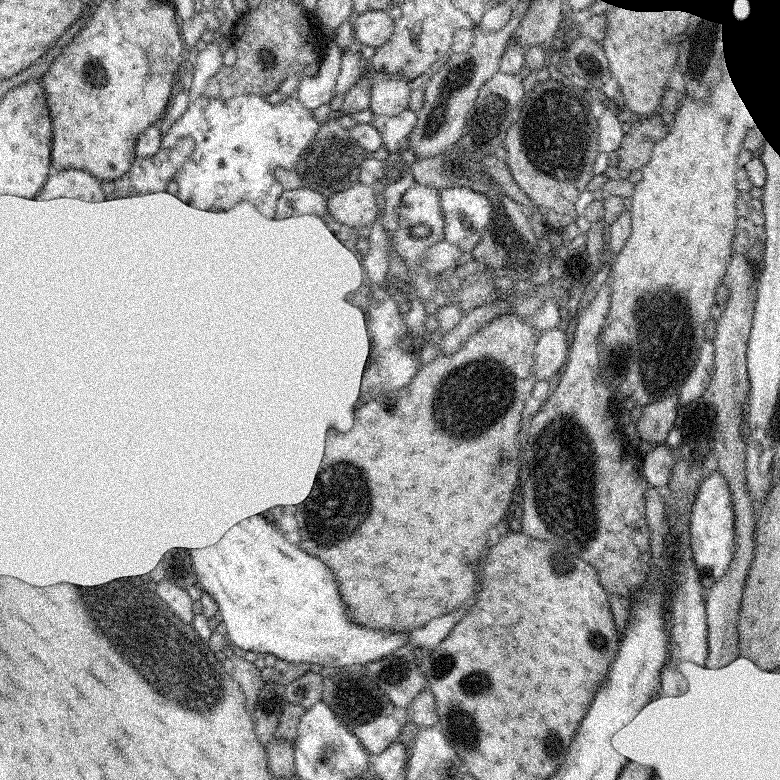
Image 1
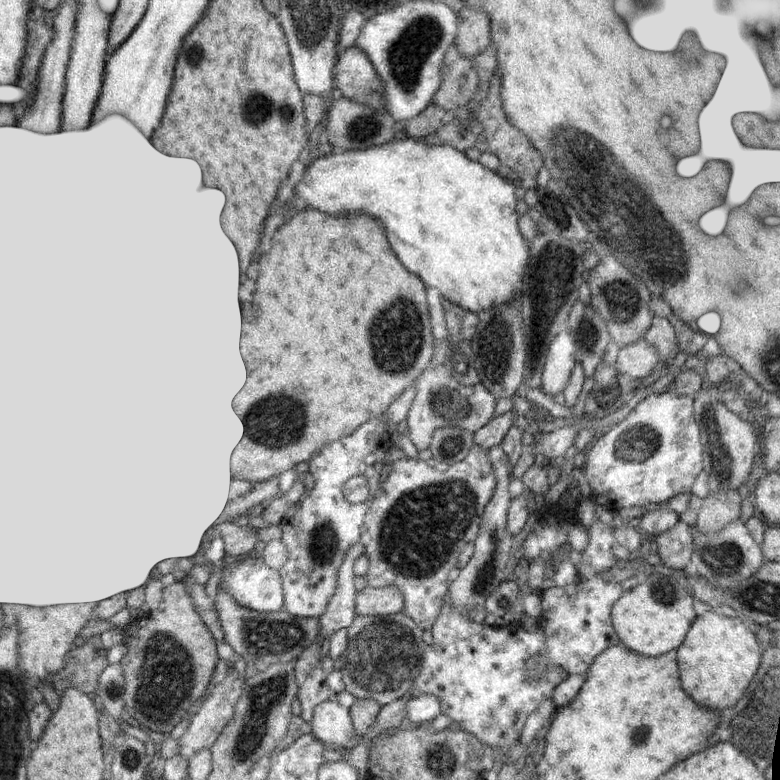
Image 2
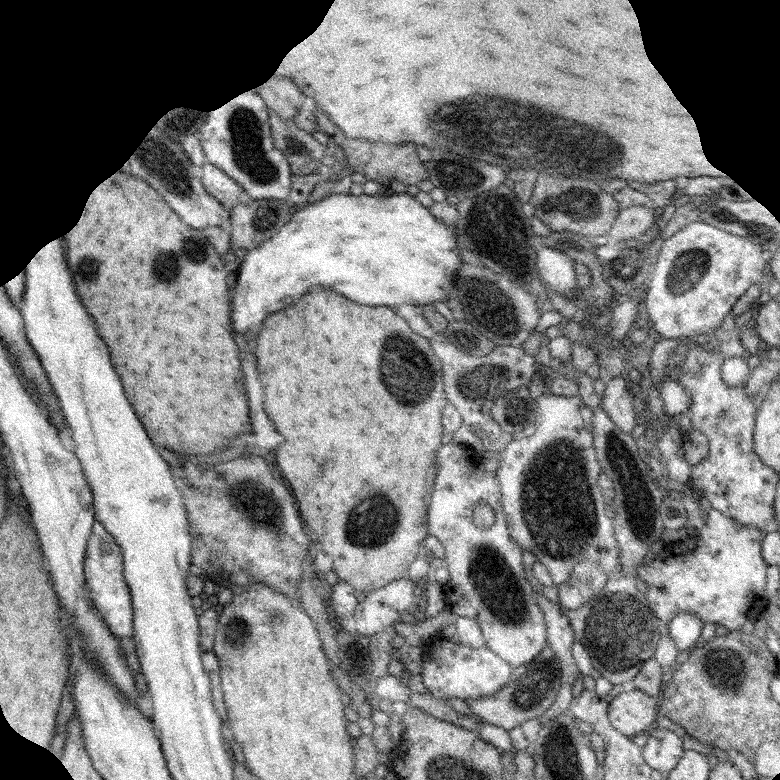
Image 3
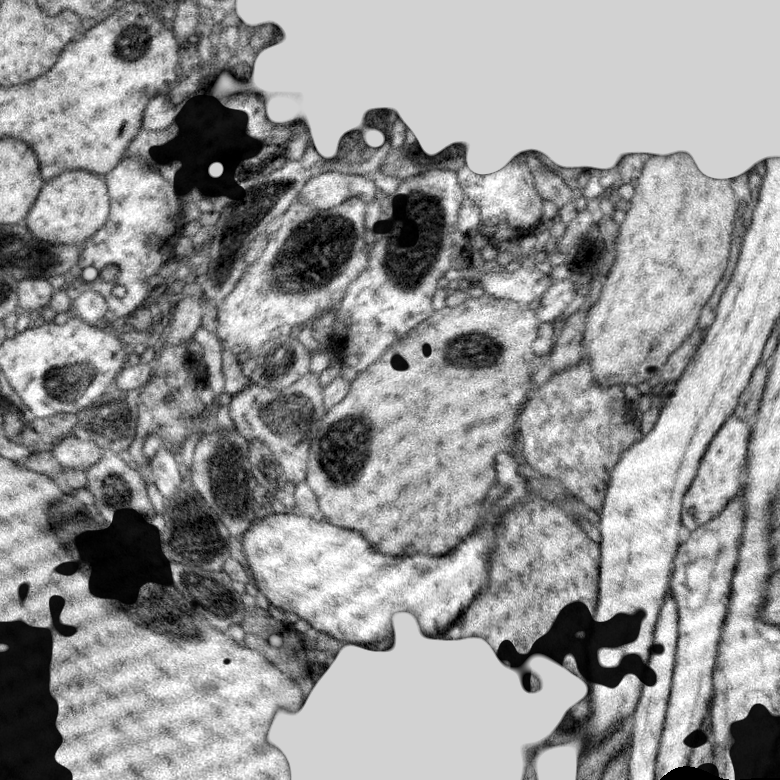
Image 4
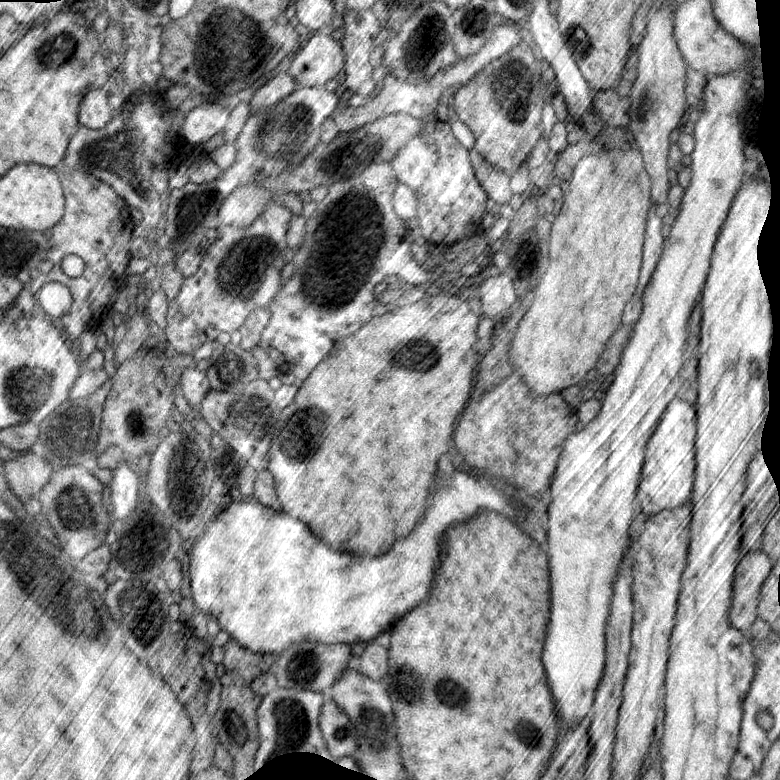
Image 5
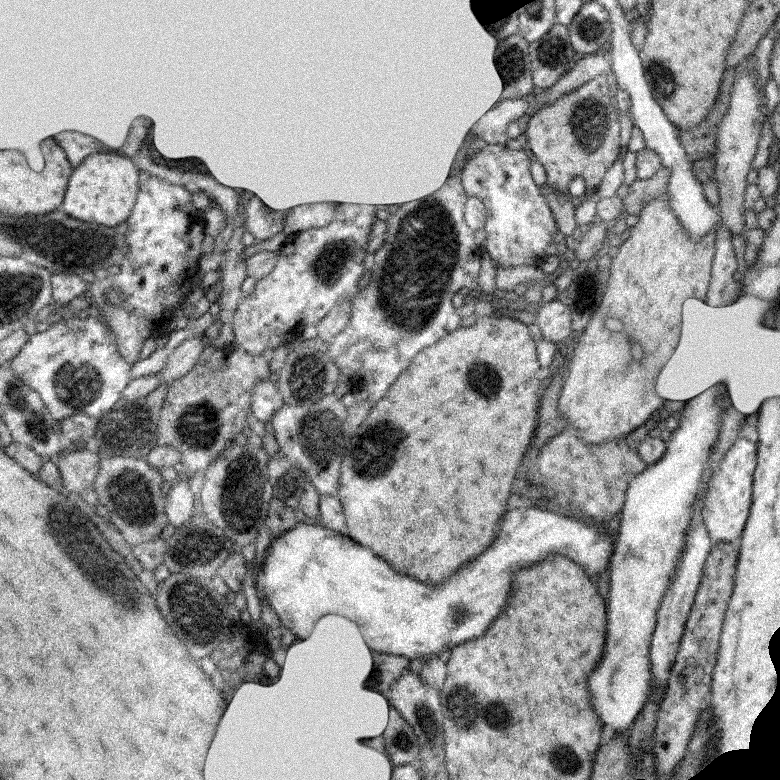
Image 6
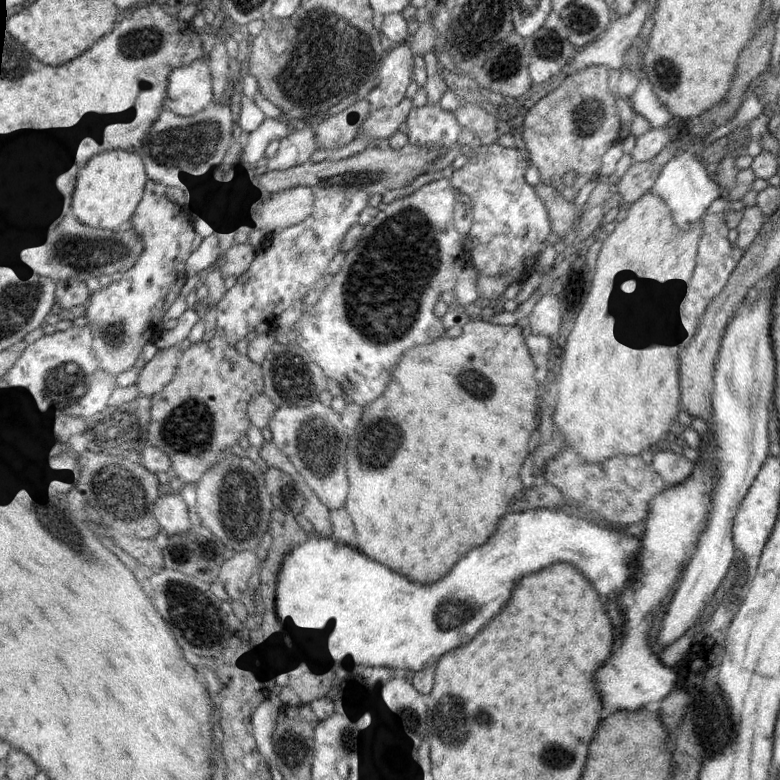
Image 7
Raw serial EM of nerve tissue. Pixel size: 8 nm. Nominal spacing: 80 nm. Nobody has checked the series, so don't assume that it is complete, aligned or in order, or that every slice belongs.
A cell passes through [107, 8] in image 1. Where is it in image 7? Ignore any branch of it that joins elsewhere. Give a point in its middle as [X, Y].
[107, 99]

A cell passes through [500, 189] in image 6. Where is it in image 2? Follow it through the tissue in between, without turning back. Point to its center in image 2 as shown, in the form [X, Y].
[257, 587]

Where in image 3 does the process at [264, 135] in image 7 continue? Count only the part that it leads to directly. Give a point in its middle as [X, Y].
[683, 629]

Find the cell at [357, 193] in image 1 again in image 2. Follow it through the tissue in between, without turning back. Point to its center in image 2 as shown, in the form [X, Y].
[374, 601]

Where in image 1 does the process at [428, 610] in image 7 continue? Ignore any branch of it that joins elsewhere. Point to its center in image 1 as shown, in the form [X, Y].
[274, 599]

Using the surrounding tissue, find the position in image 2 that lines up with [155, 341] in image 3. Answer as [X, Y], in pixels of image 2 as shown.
[203, 150]

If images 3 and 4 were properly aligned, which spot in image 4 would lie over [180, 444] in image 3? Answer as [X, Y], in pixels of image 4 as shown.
[580, 529]

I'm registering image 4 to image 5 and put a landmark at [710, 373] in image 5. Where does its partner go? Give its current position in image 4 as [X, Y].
[776, 378]

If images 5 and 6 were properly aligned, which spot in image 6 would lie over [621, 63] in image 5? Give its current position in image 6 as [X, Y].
[706, 96]

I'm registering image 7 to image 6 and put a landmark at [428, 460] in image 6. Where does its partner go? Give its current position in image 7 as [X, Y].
[427, 461]

